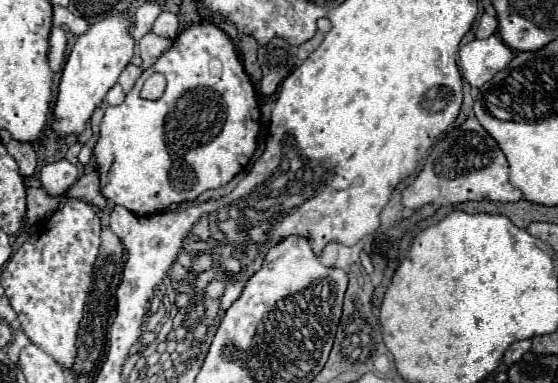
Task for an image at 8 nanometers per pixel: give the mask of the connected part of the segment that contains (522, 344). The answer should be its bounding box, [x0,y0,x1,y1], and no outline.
[503,339,531,365]

